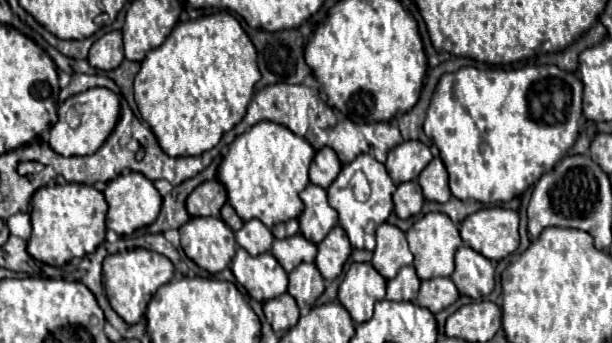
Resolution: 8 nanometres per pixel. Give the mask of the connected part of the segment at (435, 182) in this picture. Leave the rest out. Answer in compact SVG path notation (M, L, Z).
M434 158L422 172L418 178L422 190L424 190L424 198L426 200L434 200L434 202L446 202L452 194L448 188L448 172L444 168L444 162L440 158Z

